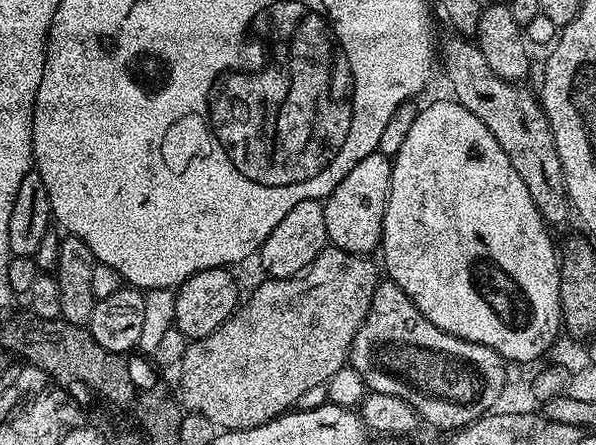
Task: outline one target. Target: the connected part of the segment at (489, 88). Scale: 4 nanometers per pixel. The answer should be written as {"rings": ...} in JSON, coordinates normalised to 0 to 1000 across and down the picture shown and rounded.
{"rings":[[[760,76],[760,88],[743,90],[742,151],[758,184],[763,229],[775,234],[842,326],[842,344],[856,353],[856,371],[869,380],[869,398],[876,398],[876,416],[889,425],[889,443],[903,470],[914,503],[946,501],[956,492],[953,427],[946,402],[936,402],[940,357],[930,357],[933,319],[926,306],[926,283],[919,270],[919,252],[906,229],[901,207],[884,204],[872,187],[852,187],[822,146],[815,146],[815,128],[809,128],[804,103],[773,76]]]}

